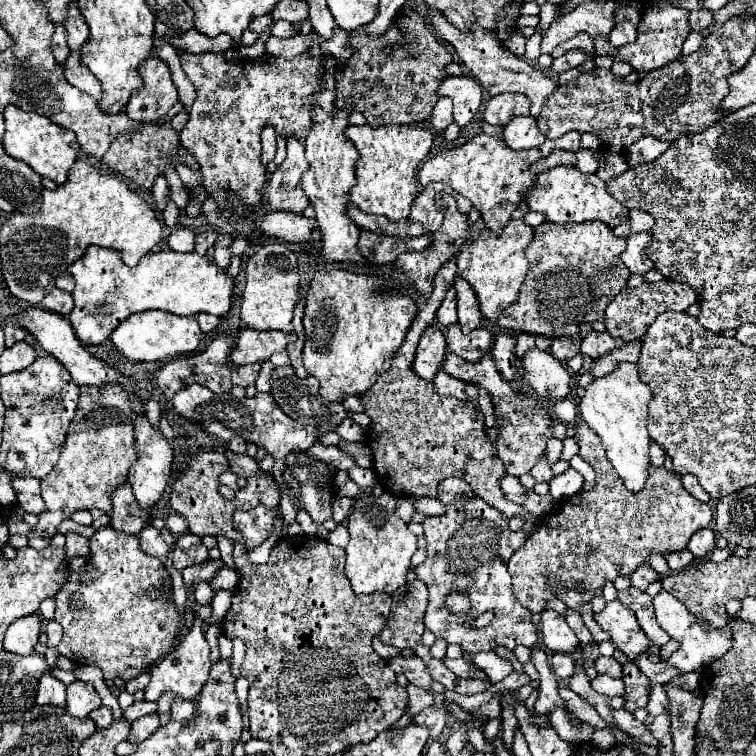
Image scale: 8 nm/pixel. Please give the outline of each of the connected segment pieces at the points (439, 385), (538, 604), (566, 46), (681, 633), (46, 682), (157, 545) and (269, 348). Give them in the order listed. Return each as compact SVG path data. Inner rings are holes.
M439 371L435 375L433 385L435 385L435 391L439 395L453 395L457 399L467 399L467 401L477 405L477 387L469 385L469 383L465 383L461 379L455 379L455 377L447 375L445 371Z
M585 423L577 425L575 441L579 443L579 455L591 463L591 467L597 473L597 485L593 491L579 491L575 497L569 499L573 507L561 507L559 511L549 513L543 517L537 531L531 533L531 537L525 541L523 547L519 547L511 561L509 561L509 575L513 577L513 591L517 595L517 601L527 607L531 613L541 613L547 607L547 601L555 599L555 591L551 589L553 579L575 587L577 583L583 585L583 589L599 589L605 585L605 581L615 581L619 575L629 575L633 569L643 565L651 553L669 553L669 551L683 551L691 539L691 535L699 529L705 529L711 519L713 511L707 503L701 503L693 495L685 491L681 485L681 479L675 473L669 473L665 467L649 467L649 479L641 493L631 493L625 489L623 481L617 477L613 465L605 457L605 447L601 445L601 439L593 429Z
M581 33L579 37L573 37L573 39L565 41L565 43L559 43L559 45L553 49L553 55L555 55L555 57L561 57L563 53L569 53L569 51L573 51L573 49L581 49L581 51L585 51L585 53L595 53L595 45L593 45L591 37L589 37L587 33Z
M665 589L659 591L659 595L653 599L653 603L655 603L657 623L661 625L661 629L667 631L667 633L671 635L671 639L679 641L679 649L677 649L677 651L669 657L669 661L667 661L669 665L673 665L673 667L677 667L677 669L681 669L681 671L685 671L685 673L687 673L687 671L701 673L701 671L707 669L713 661L717 661L717 659L721 659L725 653L729 653L731 643L733 643L733 633L731 633L729 625L727 625L725 629L721 629L721 631L717 631L717 629L713 629L713 631L705 629L703 625L697 623L695 615L689 613L687 607L685 607L677 597L673 597L669 591L665 591Z
M43 673L35 697L37 705L53 705L53 707L65 707L65 685L55 679L51 673Z
M147 525L141 533L139 533L139 541L141 541L141 549L153 557L165 559L167 553L171 551L175 537L169 533L167 527L163 529L155 529L153 525Z
M241 329L237 335L237 343L229 355L229 363L233 365L261 363L269 359L275 351L283 351L293 339L295 339L295 333Z

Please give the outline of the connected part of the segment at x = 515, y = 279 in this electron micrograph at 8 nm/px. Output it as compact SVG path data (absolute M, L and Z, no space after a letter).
M481 219L471 225L471 241L465 245L465 249L459 251L457 269L459 275L473 287L479 301L479 311L485 319L497 321L503 309L517 299L519 287L523 285L527 273L527 257L523 251L531 241L533 227L523 219L511 219L499 233L487 229Z

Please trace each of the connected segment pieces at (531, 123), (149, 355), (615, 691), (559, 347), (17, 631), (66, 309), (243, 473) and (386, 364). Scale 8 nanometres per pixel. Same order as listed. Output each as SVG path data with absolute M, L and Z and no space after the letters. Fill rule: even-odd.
M513 117L503 129L505 143L511 149L529 149L529 147L541 147L545 141L545 135L541 135L537 121L533 117Z
M143 311L125 319L113 333L113 345L133 361L163 361L183 353L193 353L201 343L201 329L195 317L177 317L165 311Z
M597 675L595 679L591 679L591 685L597 693L603 693L607 697L623 697L623 679L615 679L615 677L609 677L609 675Z
M561 337L561 339L553 339L553 345L551 345L551 353L563 361L563 359L571 359L579 353L579 345L581 343L575 343L573 337Z
M29 615L13 621L5 633L3 649L17 653L17 655L29 655L39 641L41 631L41 619L39 615Z
M53 289L43 301L41 301L41 307L53 311L53 313L59 313L59 315L69 315L71 309L73 309L73 299L71 299L71 293L67 291L61 291L61 289Z
M225 449L225 457L229 461L229 469L237 475L237 477L251 477L259 471L259 463L249 457L249 455L239 455L239 453L231 453L231 449Z
M349 271L317 273L307 289L305 307L305 369L319 379L325 401L343 401L347 395L369 391L377 377L391 369L397 349L417 317L417 305L403 291L387 289L379 277Z

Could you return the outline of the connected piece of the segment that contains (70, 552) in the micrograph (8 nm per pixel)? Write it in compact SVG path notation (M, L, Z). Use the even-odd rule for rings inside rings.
M67 533L65 551L67 551L67 559L73 559L73 557L87 557L87 555L89 555L89 541L87 541L83 535Z

